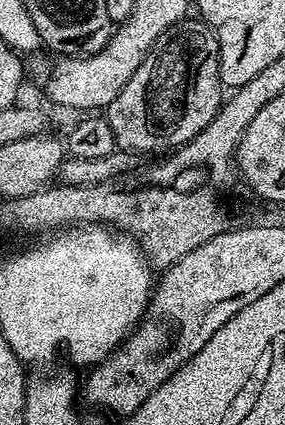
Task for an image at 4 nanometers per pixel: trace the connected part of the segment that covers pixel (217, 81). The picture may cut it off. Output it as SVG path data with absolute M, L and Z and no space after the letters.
M190 20L177 21L156 39L156 43L152 43L140 67L136 67L136 75L124 83L124 91L120 91L120 95L116 95L116 99L106 106L104 116L112 127L114 144L119 150L131 155L156 153L160 149L173 151L204 131L204 127L208 127L218 114L224 100L222 76L218 74L218 40L205 21Z

